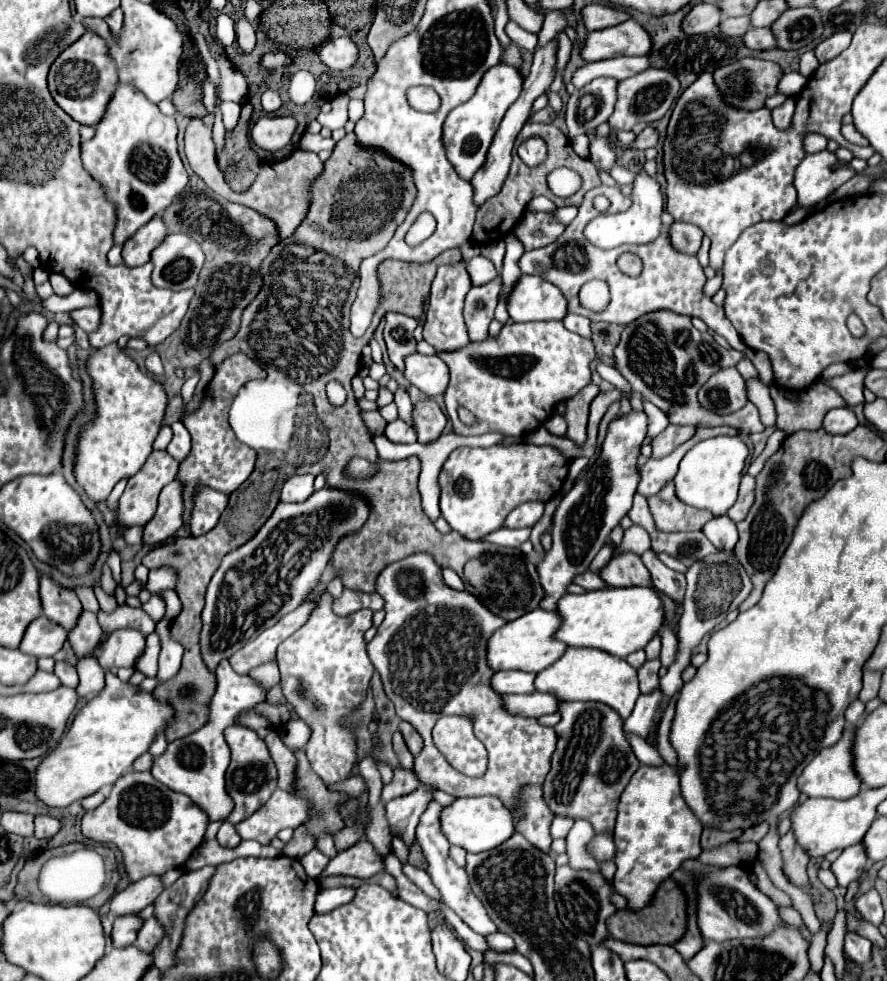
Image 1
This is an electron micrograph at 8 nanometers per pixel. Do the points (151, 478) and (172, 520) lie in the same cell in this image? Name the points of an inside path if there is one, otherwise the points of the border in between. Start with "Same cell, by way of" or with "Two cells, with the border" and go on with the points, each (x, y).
Two cells, with the border (144, 528), (154, 518), (154, 515), (156, 514), (159, 496), (162, 492), (162, 489), (166, 485), (169, 485), (172, 481), (177, 480)

